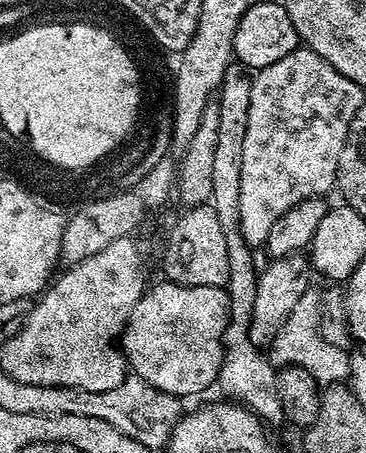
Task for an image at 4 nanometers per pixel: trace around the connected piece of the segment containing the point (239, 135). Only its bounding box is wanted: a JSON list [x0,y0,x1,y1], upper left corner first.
[211,61,285,425]

